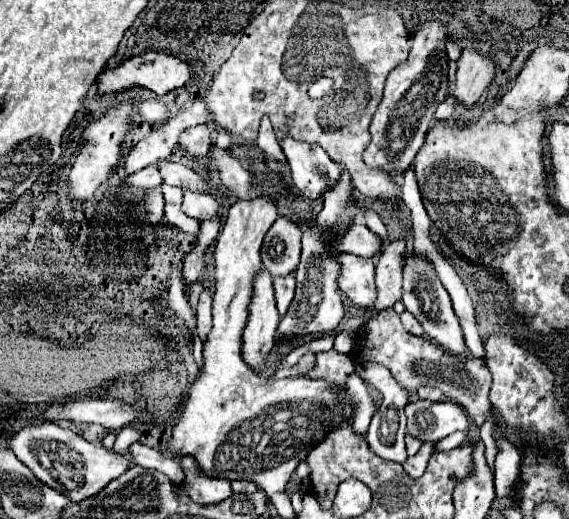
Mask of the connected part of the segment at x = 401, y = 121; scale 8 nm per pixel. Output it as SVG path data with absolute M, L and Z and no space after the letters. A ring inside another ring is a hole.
M429 21L425 25L419 27L419 31L413 37L413 47L411 53L407 57L407 61L403 61L399 67L395 67L395 71L387 77L385 83L385 93L383 93L383 101L379 103L379 109L371 121L371 143L365 149L363 161L373 167L373 169L383 169L385 173L395 175L403 175L411 161L415 159L417 151L421 149L423 141L425 141L425 133L431 127L433 121L433 113L439 107L439 103L445 101L447 97L447 55L445 55L445 31L447 25L439 23L439 21Z

